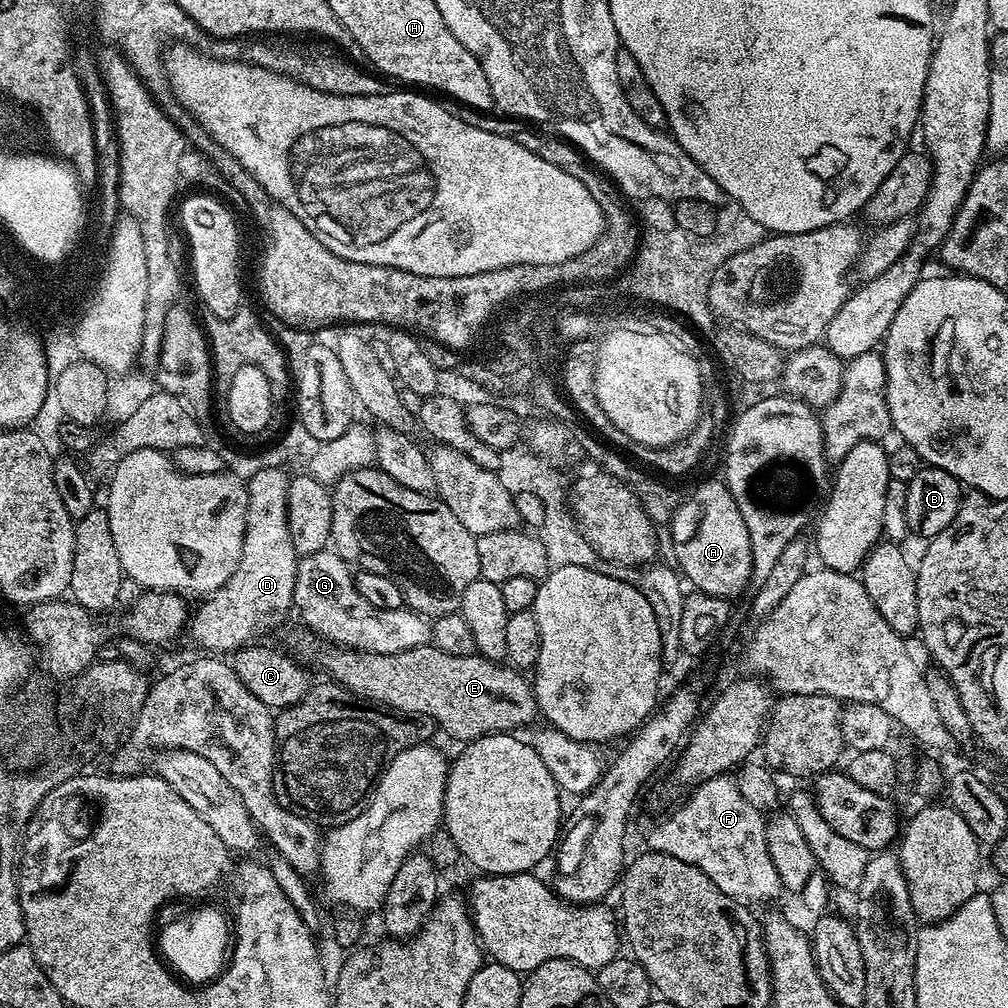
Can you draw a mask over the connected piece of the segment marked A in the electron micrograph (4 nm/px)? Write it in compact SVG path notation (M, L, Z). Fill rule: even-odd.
M723 479L708 480L692 497L685 499L675 511L670 521L672 528L672 552L684 571L683 579L692 583L691 587L698 592L711 596L733 598L740 591L747 589L751 582L750 534L746 534L746 522L738 514L738 506L730 494L728 485Z

